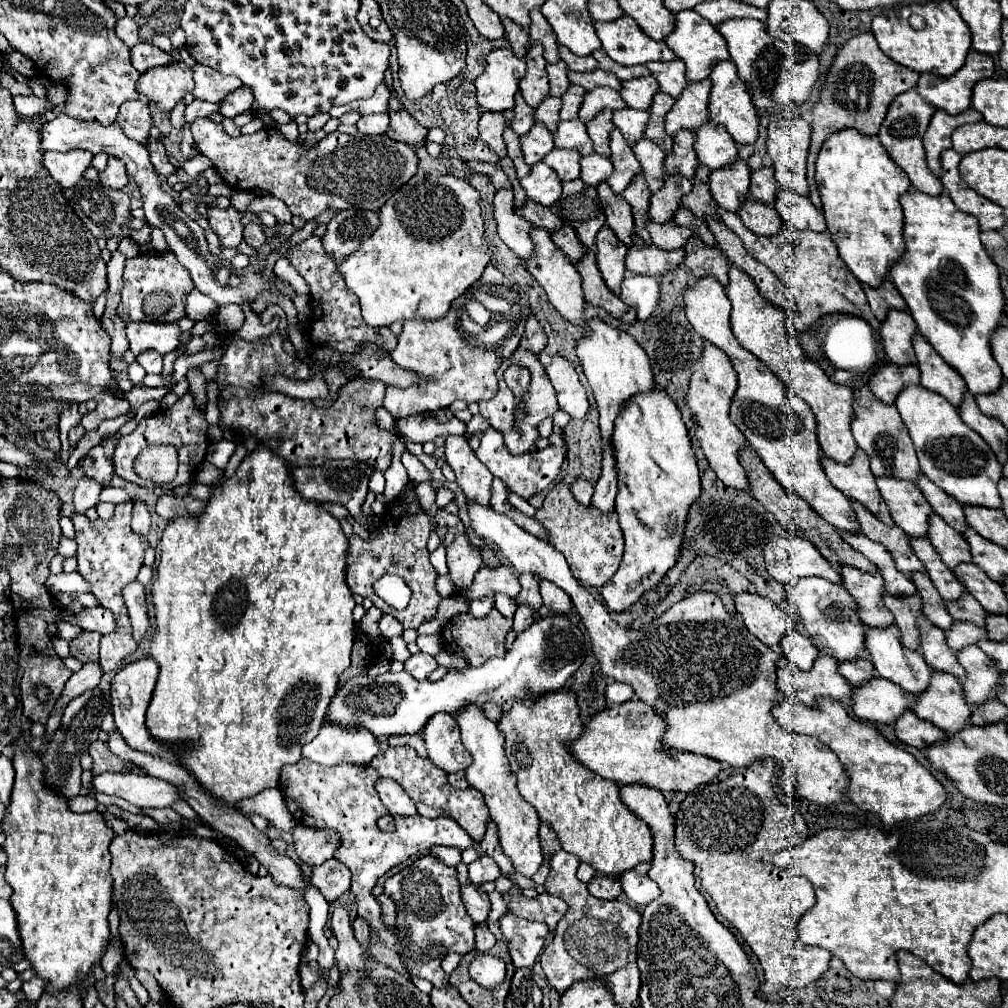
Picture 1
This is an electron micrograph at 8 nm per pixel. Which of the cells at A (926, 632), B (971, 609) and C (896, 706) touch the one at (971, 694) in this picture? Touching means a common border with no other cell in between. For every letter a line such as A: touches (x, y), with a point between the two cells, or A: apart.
A: touches (961, 665)
B: apart
C: apart

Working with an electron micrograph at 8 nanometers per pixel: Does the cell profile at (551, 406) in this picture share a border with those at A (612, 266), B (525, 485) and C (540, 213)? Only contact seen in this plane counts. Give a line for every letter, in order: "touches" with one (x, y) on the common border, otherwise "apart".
A: apart
B: touches (505, 443)
C: apart

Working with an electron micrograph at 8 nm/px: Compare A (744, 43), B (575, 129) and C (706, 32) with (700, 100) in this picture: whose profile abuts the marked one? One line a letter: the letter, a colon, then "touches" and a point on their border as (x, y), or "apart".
A: apart
B: apart
C: touches (698, 80)

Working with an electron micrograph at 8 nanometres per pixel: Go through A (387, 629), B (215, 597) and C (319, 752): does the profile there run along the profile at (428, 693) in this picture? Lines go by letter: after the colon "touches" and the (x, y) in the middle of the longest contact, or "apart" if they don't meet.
A: apart
B: touches (330, 702)
C: touches (353, 725)

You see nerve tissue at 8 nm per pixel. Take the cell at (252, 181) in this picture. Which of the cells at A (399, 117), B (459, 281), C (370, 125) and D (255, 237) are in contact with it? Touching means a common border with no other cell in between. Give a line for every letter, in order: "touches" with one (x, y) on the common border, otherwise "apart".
A: touches (398, 140)
B: touches (397, 189)
C: touches (371, 134)
D: apart

